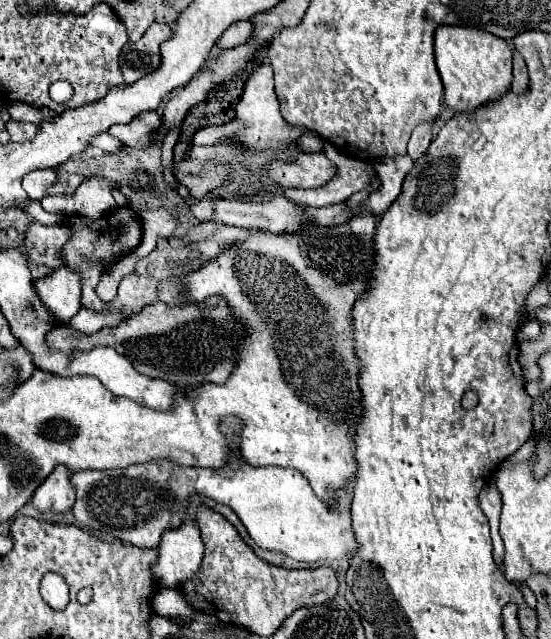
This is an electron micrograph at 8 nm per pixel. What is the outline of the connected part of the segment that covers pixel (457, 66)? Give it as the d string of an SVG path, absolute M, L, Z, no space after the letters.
M439 26L435 32L435 60L445 88L445 104L455 112L471 112L511 88L511 46L485 30Z

